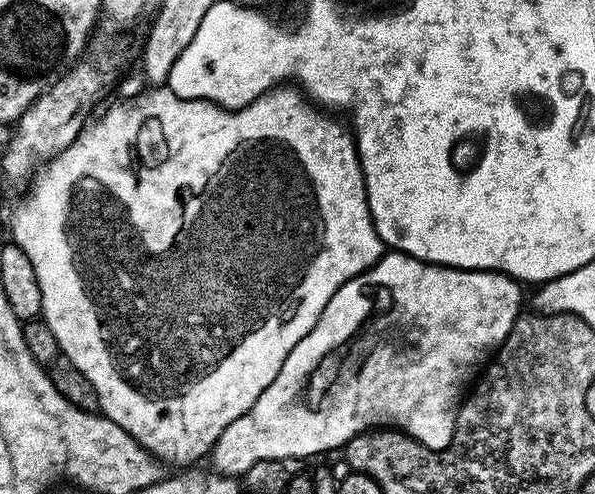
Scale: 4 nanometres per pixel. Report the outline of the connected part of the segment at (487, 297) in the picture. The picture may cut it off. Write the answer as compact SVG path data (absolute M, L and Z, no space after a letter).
M382 253L380 260L372 268L347 280L347 284L343 284L343 288L339 288L339 292L335 292L335 296L327 300L327 308L323 308L315 328L311 328L311 332L307 332L307 336L303 336L303 340L299 340L299 344L291 348L287 360L283 360L283 368L279 368L279 376L275 376L275 380L271 380L267 388L263 388L263 396L259 396L253 407L243 416L239 416L239 420L223 428L223 436L219 436L211 451L212 469L222 476L243 476L253 464L263 460L275 460L281 457L308 460L312 454L325 454L328 450L340 451L355 435L364 434L370 428L400 430L402 434L409 435L420 446L426 446L429 450L446 450L453 439L457 411L460 410L461 403L466 397L467 387L474 381L475 376L482 373L483 367L493 355L501 349L503 340L507 340L515 320L522 313L520 289L522 290L522 287L508 274L498 274L492 270L456 270L453 266L435 266L431 262L420 262L409 254Z

